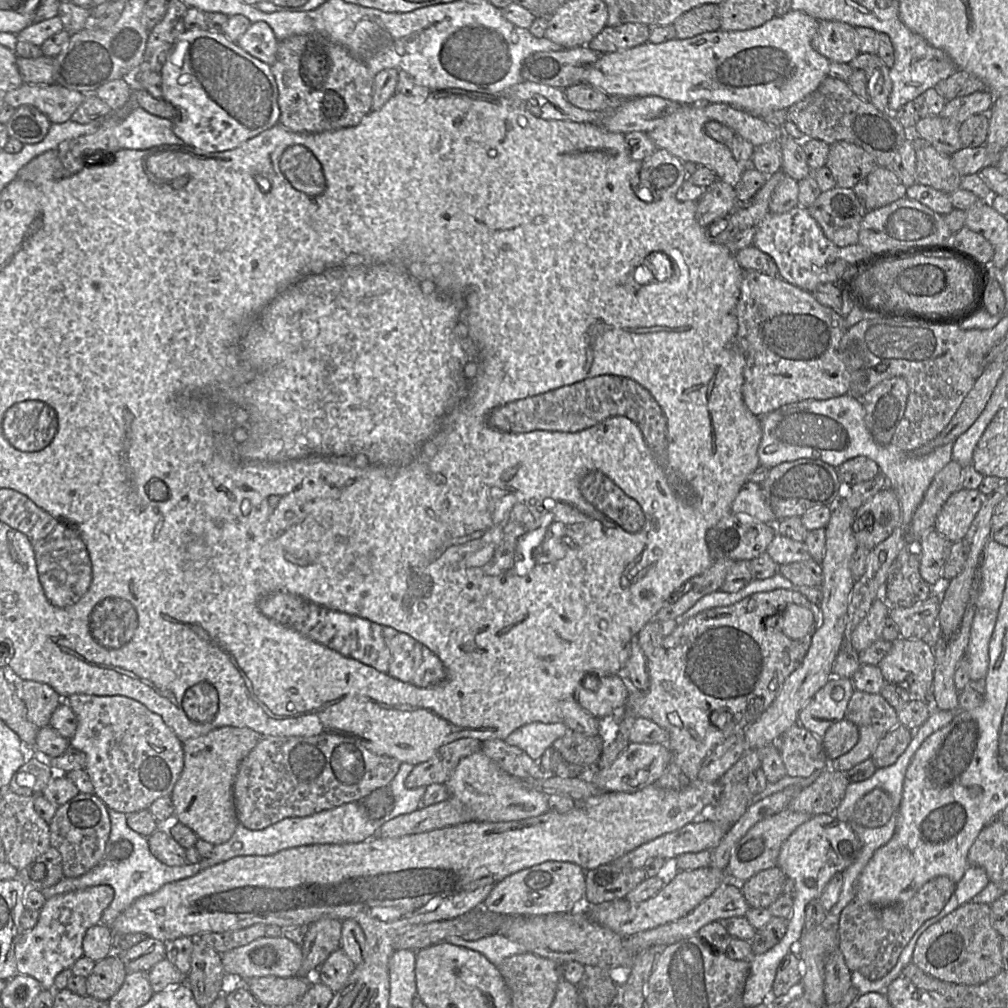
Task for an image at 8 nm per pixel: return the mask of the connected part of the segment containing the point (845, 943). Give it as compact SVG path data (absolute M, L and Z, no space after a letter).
M938 876L925 883L910 899L888 906L863 904L854 898L841 911L838 922L839 948L848 969L871 981L883 978L895 966L918 928L941 912L956 884L946 876Z

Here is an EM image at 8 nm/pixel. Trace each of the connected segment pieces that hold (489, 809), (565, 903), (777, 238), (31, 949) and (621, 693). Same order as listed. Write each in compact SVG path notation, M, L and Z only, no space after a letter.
M481 750L462 759L446 782L450 797L459 800L471 813L472 821L510 822L537 817L549 811L549 795L523 787L518 780L505 772Z
M548 861L526 868L500 881L481 907L504 915L541 916L569 913L584 906L585 873L585 870L574 863L558 861Z
M799 206L782 214L769 213L756 225L753 246L774 260L779 277L808 292L825 283L836 283L850 265L838 257L839 247L826 238L809 212Z
M107 885L55 895L46 900L39 911L37 924L25 931L15 946L17 973L36 979L42 990L54 991L55 977L83 957L82 942L86 931L100 923L103 912L114 898L114 890Z
M622 674L598 677L600 684L597 691L589 691L584 682L578 690L577 701L597 719L614 717L627 703L631 687Z

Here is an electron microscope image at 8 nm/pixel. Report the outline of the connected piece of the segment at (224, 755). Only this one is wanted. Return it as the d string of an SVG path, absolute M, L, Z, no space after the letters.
M225 726L183 742L184 768L170 795L175 808L171 822L181 822L198 838L213 845L227 842L238 824L233 797L234 780L241 761L261 736L249 728Z

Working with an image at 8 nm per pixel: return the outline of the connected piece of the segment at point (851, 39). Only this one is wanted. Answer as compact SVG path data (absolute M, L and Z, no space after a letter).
M819 21L812 46L830 62L849 63L859 54L855 27L838 21Z

